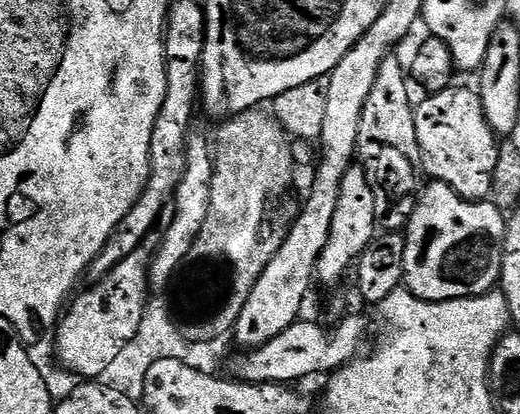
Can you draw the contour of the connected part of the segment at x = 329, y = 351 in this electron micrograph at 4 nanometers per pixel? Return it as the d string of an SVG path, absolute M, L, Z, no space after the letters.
M348 314L338 320L339 327L326 331L315 323L297 321L285 329L285 333L277 333L273 341L265 341L265 345L244 350L235 360L230 360L230 374L241 383L281 383L294 384L294 379L307 379L318 371L334 373L356 358L364 350L363 342L367 339L367 323L359 315Z

